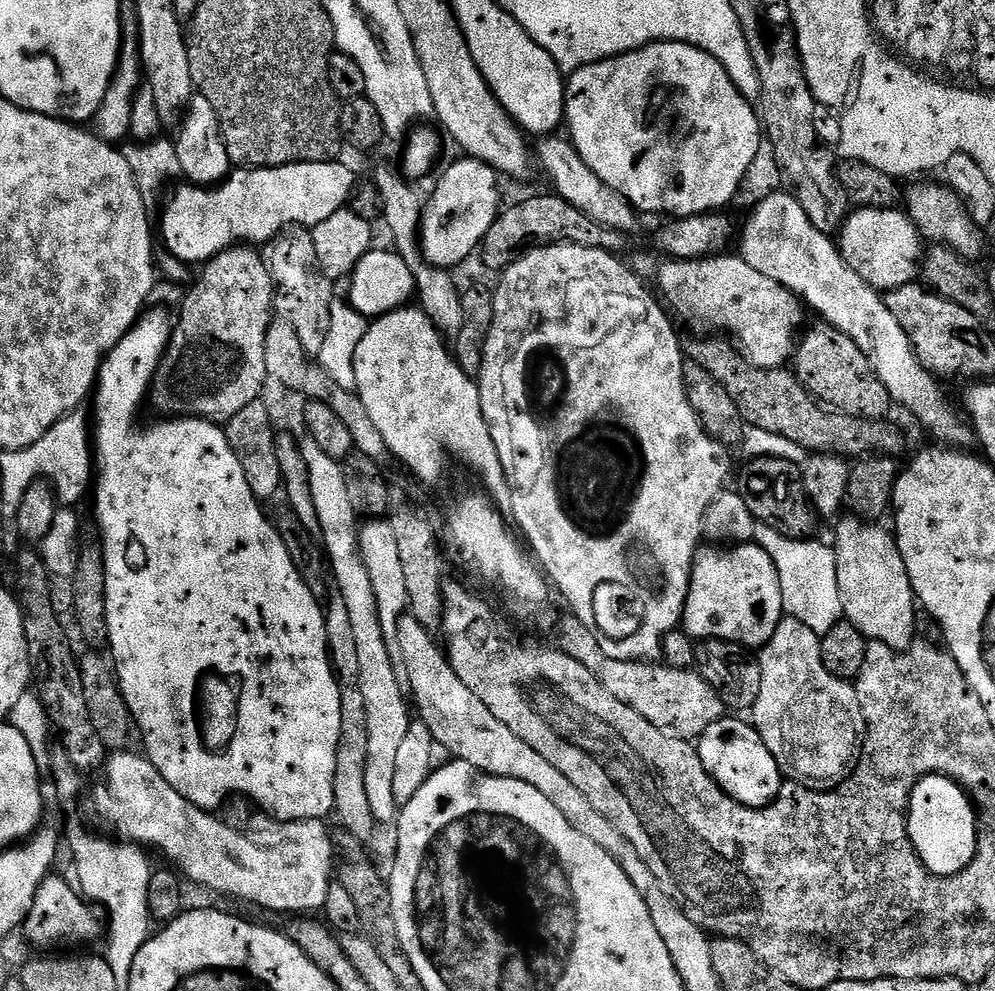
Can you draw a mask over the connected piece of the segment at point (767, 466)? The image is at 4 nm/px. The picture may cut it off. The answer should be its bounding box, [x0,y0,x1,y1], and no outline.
[738,460,818,540]

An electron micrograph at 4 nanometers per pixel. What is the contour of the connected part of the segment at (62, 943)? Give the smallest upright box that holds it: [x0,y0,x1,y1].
[22,874,106,948]

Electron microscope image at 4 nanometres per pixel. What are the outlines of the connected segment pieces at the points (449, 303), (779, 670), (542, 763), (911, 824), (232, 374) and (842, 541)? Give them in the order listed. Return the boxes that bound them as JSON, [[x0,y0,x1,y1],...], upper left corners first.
[[374,168,462,338],[750,618,864,786],[394,614,570,818],[906,776,976,876],[150,246,274,426],[836,518,917,650]]

